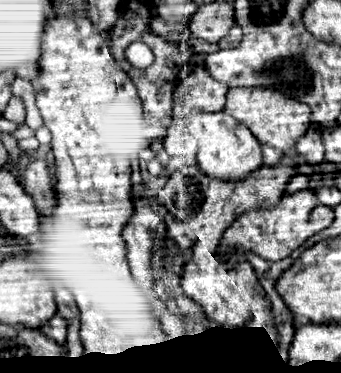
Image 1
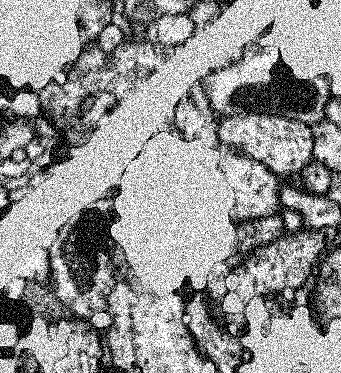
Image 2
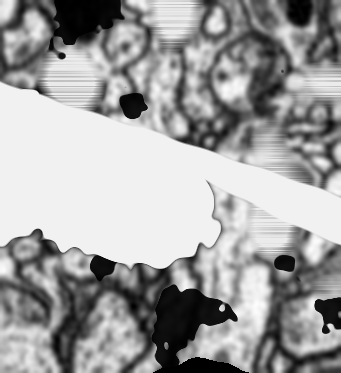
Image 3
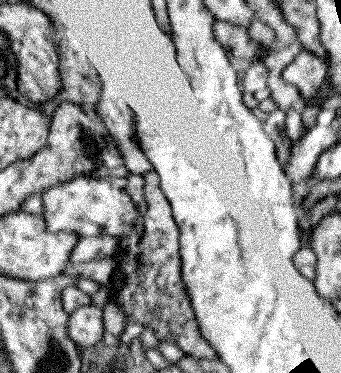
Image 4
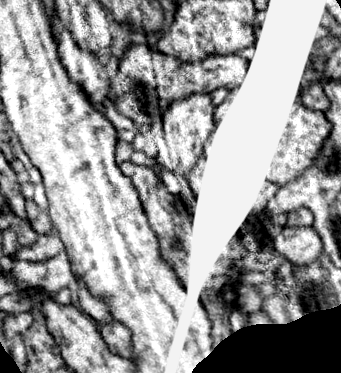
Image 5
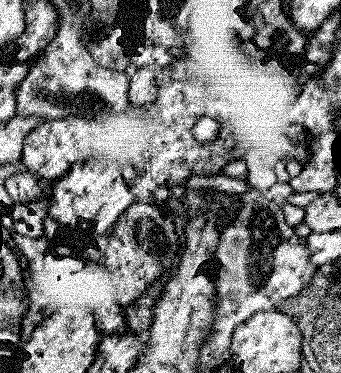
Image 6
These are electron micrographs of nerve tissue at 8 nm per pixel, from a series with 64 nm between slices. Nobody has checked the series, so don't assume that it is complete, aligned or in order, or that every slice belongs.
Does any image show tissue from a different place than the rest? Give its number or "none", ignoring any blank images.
none

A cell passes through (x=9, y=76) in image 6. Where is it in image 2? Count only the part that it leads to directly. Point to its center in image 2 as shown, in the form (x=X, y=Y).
(x=339, y=111)

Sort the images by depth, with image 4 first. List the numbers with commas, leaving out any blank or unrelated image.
4, 5, 1, 3, 2, 6

